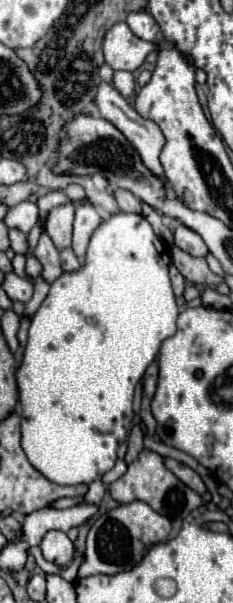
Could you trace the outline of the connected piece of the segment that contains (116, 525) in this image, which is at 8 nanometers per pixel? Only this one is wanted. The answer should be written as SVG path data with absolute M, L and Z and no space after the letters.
M133 501L127 505L119 505L105 515L101 515L89 529L87 549L83 555L83 563L79 567L79 577L89 575L117 575L121 571L131 571L141 563L145 553L157 545L165 543L171 531L171 521L159 513L155 513L147 503Z

